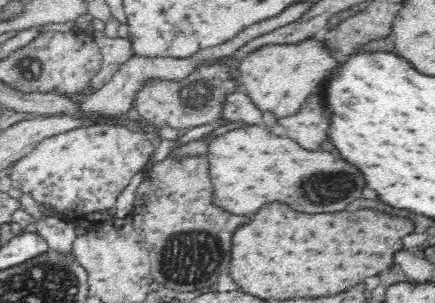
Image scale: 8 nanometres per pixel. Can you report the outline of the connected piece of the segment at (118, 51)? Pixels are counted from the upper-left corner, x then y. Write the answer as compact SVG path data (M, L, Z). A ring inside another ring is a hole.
M95 30L93 39L102 54L102 69L93 77L90 86L91 90L100 90L113 78L119 67L135 54L128 38L110 38L103 31Z

